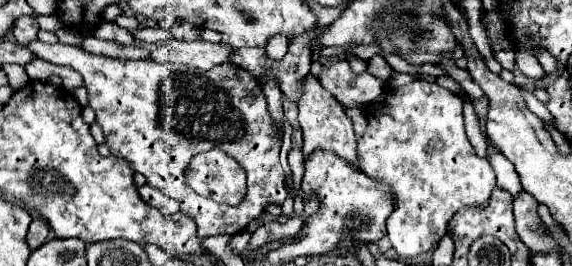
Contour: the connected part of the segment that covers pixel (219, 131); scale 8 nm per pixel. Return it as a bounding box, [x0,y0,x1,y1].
[28,40,288,238]

